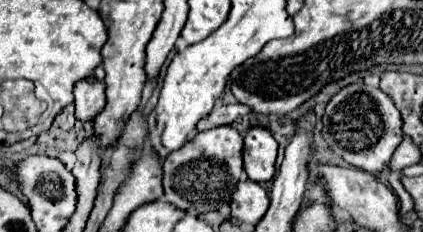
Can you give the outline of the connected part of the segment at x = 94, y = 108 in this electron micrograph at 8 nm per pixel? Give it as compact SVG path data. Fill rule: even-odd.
M96 78L80 80L74 86L74 106L76 106L76 120L92 122L106 106L104 96L104 82Z

